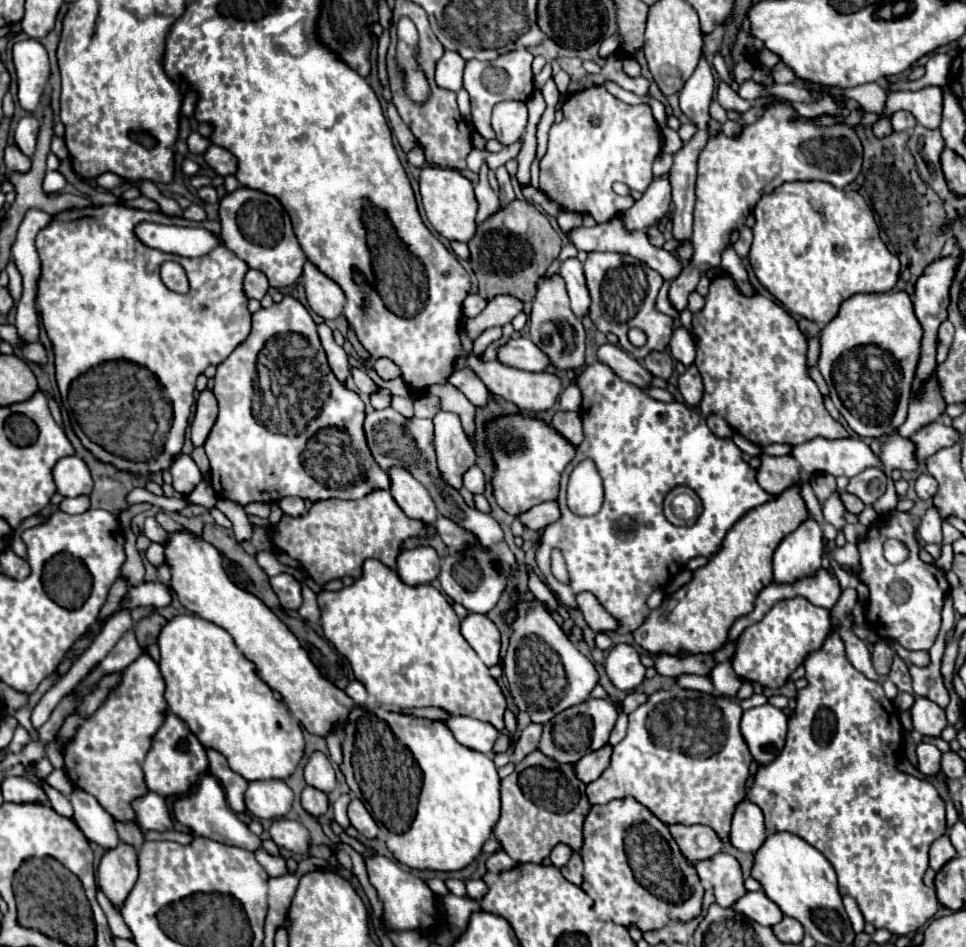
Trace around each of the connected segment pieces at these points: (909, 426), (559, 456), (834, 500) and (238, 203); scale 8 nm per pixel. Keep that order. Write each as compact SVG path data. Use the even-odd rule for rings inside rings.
M931 379L931 381L925 383L923 393L911 399L909 415L907 415L905 423L899 427L897 433L899 433L901 437L913 435L919 427L923 427L923 425L927 425L927 423L933 423L943 409L945 409L945 403L943 403L941 395L937 393L937 383L935 383L935 379Z
M523 413L501 415L487 421L485 443L495 463L495 473L491 479L493 497L497 505L509 515L519 515L539 503L555 501L559 493L561 473L577 451L577 447L569 443L559 431L555 431L555 427L543 419Z
M833 491L829 495L829 499L823 503L823 515L825 515L825 521L831 523L837 531L843 531L845 527L845 507L843 507L843 501L839 499L839 491Z
M239 187L237 191L223 197L219 215L223 225L219 235L221 243L231 249L237 257L241 257L251 269L263 271L271 287L283 289L297 281L307 257L293 233L289 215L273 195Z

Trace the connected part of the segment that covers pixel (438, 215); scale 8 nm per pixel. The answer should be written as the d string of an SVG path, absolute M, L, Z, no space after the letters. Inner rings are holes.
M423 167L419 177L419 191L425 215L433 229L449 241L469 241L475 235L475 213L477 201L473 195L473 183L465 179L457 169Z

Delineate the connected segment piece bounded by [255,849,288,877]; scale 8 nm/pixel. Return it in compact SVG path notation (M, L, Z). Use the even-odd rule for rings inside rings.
M263 849L255 851L255 859L261 863L261 867L267 871L269 877L279 877L279 875L285 875L288 872L283 857L273 857L273 855L265 853Z

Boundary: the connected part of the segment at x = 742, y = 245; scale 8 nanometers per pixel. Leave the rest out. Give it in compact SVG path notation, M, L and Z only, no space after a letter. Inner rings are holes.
M743 227L739 233L741 233L741 235L739 235L739 239L737 239L735 243L731 243L731 247L733 247L733 251L743 259L743 257L747 257L747 255L749 255L753 235L751 235L751 229L749 229L749 227Z

